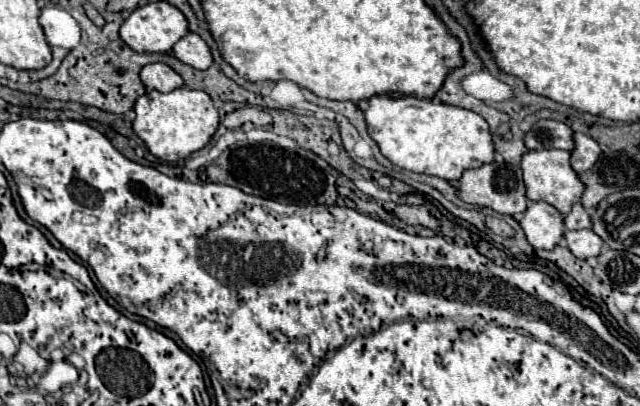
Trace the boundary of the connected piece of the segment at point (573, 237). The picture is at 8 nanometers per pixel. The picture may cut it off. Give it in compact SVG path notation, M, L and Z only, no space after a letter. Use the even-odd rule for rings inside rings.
M580 229L580 231L566 231L564 239L568 243L568 249L578 259L590 259L598 257L598 253L604 247L604 241L592 231L592 229Z

